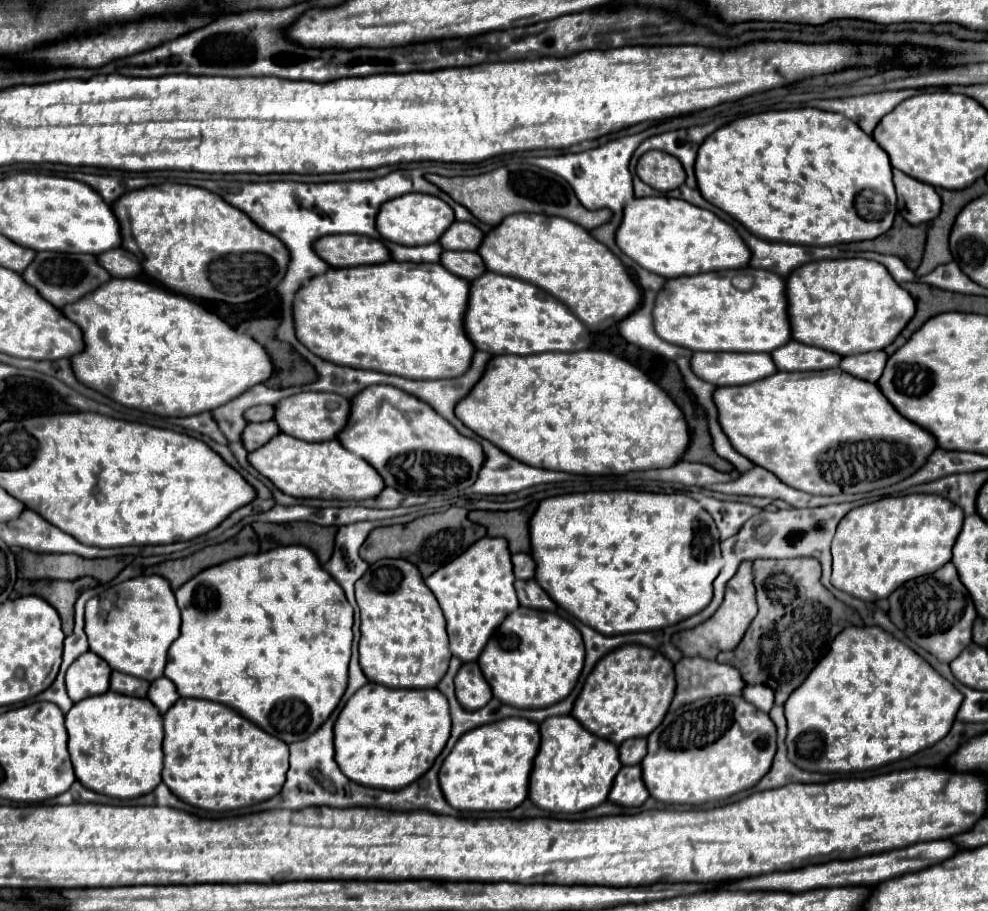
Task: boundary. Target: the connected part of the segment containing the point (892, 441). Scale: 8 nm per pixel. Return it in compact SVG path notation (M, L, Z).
M842 369L774 373L752 385L718 387L714 397L720 425L734 449L744 453L754 465L772 471L786 485L804 489L812 495L868 493L900 483L916 473L938 447L936 437L902 417L876 383L852 377Z

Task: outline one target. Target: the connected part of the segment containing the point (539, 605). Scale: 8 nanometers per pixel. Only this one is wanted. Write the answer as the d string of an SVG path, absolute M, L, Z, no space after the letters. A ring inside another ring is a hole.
M536 579L530 581L516 581L516 593L522 607L540 609L540 611L556 611L556 603L544 593Z

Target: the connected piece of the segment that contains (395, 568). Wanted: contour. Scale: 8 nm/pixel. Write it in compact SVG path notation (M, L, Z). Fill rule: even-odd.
M380 559L356 585L360 607L360 667L364 675L394 689L436 687L452 659L448 647L446 619L424 583L424 577L406 559Z

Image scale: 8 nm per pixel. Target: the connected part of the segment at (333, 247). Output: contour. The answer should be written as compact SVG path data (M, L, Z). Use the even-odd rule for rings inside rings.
M328 235L314 243L314 251L332 267L358 267L392 259L380 239L364 235Z

